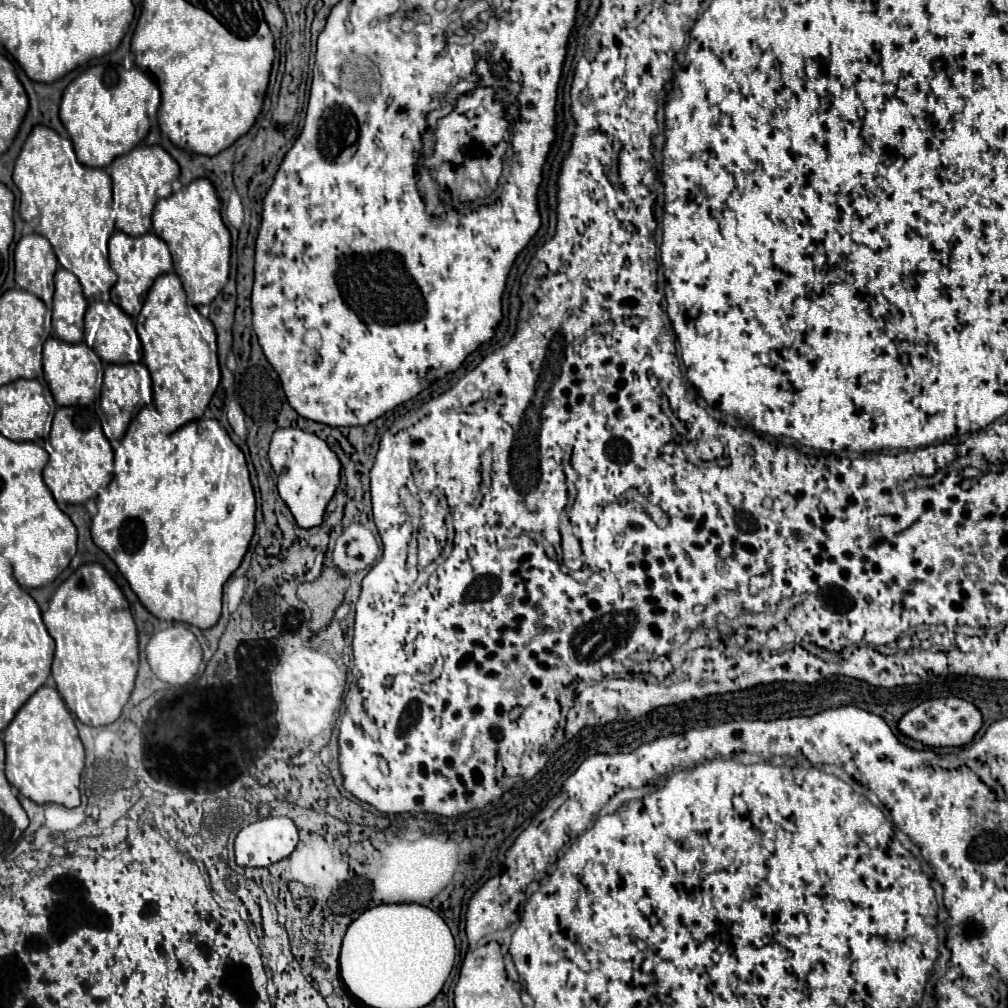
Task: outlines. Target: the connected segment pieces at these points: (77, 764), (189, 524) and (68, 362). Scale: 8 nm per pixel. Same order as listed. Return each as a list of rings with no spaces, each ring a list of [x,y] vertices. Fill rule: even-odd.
[[[42,686],[18,710],[14,720],[4,730],[6,744],[6,778],[20,790],[22,796],[36,804],[62,804],[66,808],[80,806],[80,774],[84,768],[84,746],[74,720],[56,692]]]
[[[142,408],[138,412],[138,416],[130,422],[124,438],[120,440],[118,450],[114,452],[114,478],[98,494],[96,506],[98,506],[98,512],[92,518],[92,540],[98,548],[102,548],[116,562],[118,570],[128,580],[130,588],[140,598],[140,602],[160,620],[188,622],[188,624],[198,626],[202,630],[212,628],[218,622],[220,610],[222,610],[222,586],[232,576],[232,572],[240,566],[240,562],[242,562],[242,558],[248,550],[248,544],[252,540],[254,512],[256,512],[256,500],[254,500],[254,490],[252,490],[252,484],[250,484],[246,458],[244,458],[242,450],[232,442],[228,432],[218,424],[218,420],[206,420],[206,418],[192,420],[192,422],[184,424],[182,428],[178,428],[176,432],[166,436],[160,430],[160,414],[154,408]]]
[[[48,338],[44,342],[44,380],[50,386],[50,392],[58,406],[86,406],[94,400],[94,382],[96,382],[96,366],[90,360],[88,346],[68,344],[58,338]]]

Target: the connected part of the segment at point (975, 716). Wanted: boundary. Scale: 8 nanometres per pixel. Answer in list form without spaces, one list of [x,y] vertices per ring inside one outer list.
[[[950,696],[950,698],[936,698],[936,700],[926,700],[926,702],[918,704],[916,708],[912,708],[910,712],[906,712],[902,716],[898,726],[900,726],[902,734],[906,734],[914,740],[920,740],[928,746],[964,746],[964,744],[972,742],[972,738],[980,730],[982,714],[972,702]]]

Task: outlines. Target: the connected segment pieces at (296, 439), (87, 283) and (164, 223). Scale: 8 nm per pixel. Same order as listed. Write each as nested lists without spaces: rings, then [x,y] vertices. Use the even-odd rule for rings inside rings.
[[[278,428],[272,434],[268,458],[270,458],[272,470],[278,476],[278,482],[276,482],[278,492],[282,500],[288,504],[290,512],[294,514],[298,526],[314,528],[322,524],[326,504],[334,496],[340,482],[338,456],[316,434],[308,434],[300,428]]]
[[[36,126],[20,150],[12,180],[22,194],[20,196],[20,216],[26,222],[32,222],[32,220],[36,222],[34,232],[38,232],[50,240],[60,266],[70,270],[80,280],[80,284],[84,288],[84,296],[88,300],[92,300],[92,298],[98,298],[100,294],[110,292],[110,288],[116,284],[116,278],[118,278],[116,272],[108,264],[108,248],[106,248],[108,238],[112,236],[112,232],[116,228],[114,190],[112,190],[110,176],[102,168],[82,166],[76,160],[70,140],[58,136],[54,130],[50,130],[46,126]]]
[[[196,178],[182,190],[162,198],[152,212],[154,232],[168,244],[173,270],[182,280],[188,304],[212,302],[226,286],[230,272],[230,232],[220,216],[220,198],[208,178]]]

